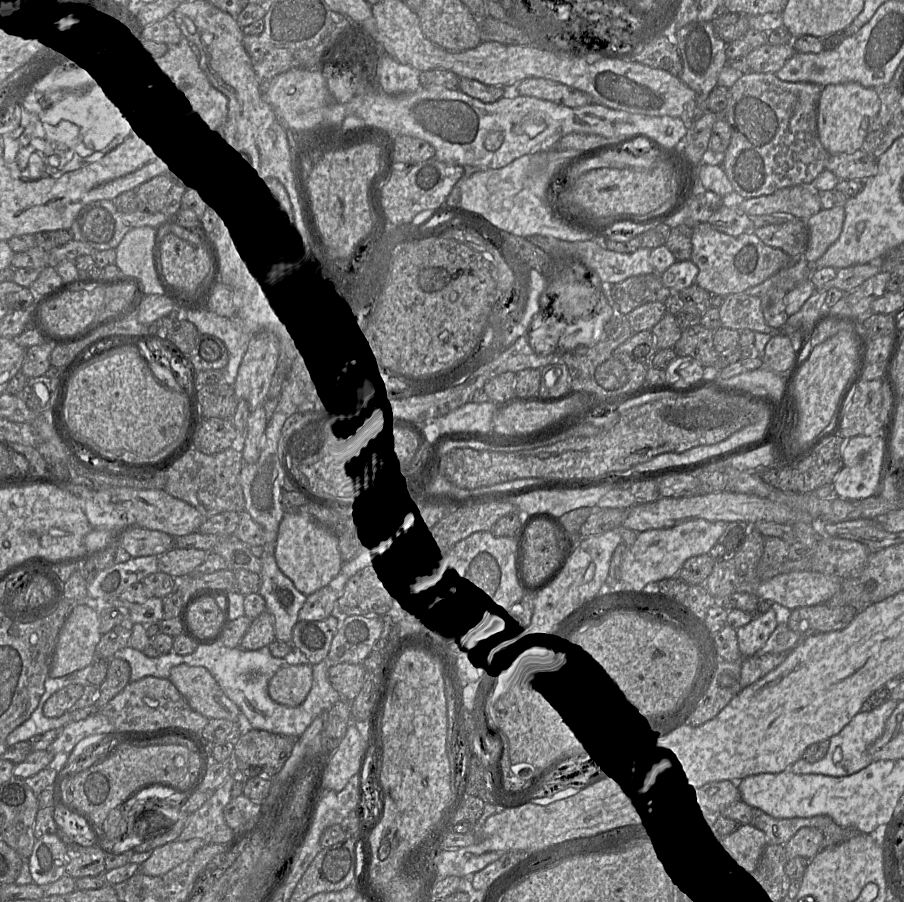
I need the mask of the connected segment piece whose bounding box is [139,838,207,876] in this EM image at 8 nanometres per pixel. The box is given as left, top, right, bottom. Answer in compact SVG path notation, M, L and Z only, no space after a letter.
M194 838L187 841L175 840L157 847L151 857L140 865L139 872L148 876L161 876L189 860L206 844L204 840Z

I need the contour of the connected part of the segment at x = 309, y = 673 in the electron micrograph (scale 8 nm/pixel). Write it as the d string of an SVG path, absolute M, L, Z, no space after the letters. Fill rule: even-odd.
M298 663L282 667L269 682L268 692L277 703L296 707L307 698L313 684L313 665Z

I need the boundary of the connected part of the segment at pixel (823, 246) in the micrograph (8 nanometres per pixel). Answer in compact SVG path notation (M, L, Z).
M836 205L830 209L821 209L805 220L809 241L802 257L807 262L814 263L838 239L844 217L844 205Z

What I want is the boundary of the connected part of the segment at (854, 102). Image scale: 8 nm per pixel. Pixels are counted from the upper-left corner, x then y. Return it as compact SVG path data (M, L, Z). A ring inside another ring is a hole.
M856 82L823 87L817 107L817 134L821 144L830 155L854 153L861 149L879 110L878 89L864 87Z

